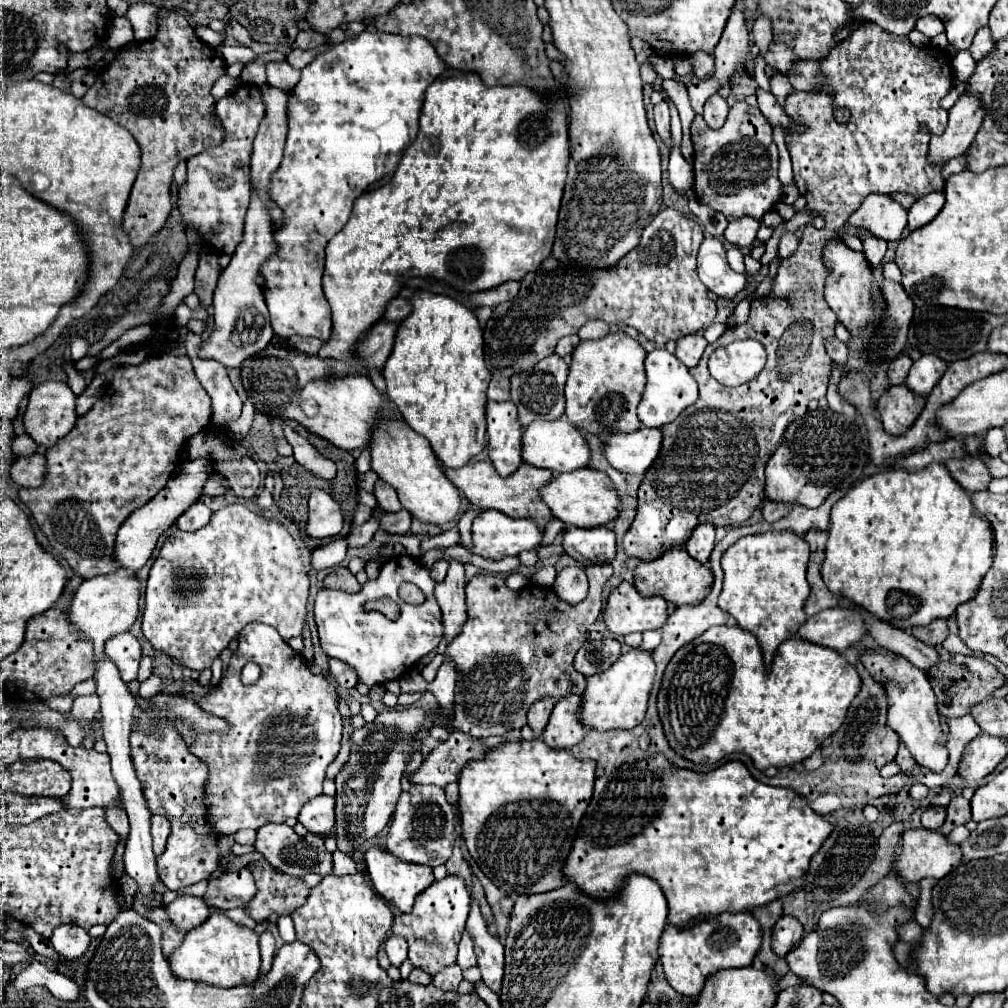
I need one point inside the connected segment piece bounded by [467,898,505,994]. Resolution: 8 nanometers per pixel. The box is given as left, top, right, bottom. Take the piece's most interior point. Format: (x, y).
(489, 950)

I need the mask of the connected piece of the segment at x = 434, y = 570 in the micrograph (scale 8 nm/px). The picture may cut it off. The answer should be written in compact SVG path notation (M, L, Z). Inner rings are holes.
M437 560L431 568L429 568L429 576L435 580L435 582L441 582L447 574L447 568L449 568L449 562L447 560Z

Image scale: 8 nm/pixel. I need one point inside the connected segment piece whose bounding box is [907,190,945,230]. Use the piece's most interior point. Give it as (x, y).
(925, 209)

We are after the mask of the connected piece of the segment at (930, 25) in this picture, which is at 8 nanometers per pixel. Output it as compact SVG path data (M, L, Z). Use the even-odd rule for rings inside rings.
M923 16L917 20L917 30L923 32L927 38L933 38L933 36L945 32L945 26L937 16Z

